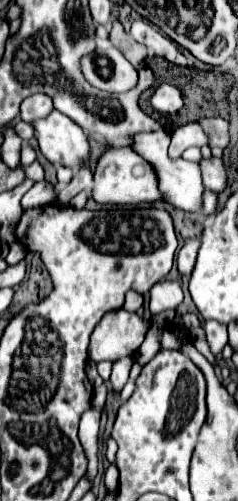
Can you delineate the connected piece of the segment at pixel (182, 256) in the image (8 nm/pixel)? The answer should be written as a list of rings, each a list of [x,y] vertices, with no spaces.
[[[187,238],[183,248],[179,250],[177,254],[177,266],[179,266],[179,272],[181,276],[191,276],[191,270],[193,270],[193,264],[195,264],[195,256],[197,256],[197,250],[199,250],[199,240],[195,238]]]

